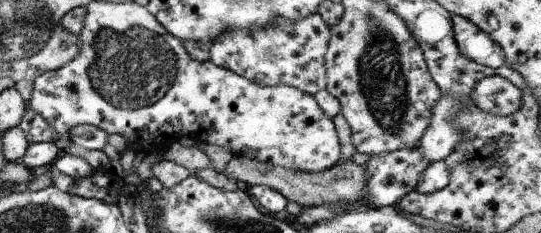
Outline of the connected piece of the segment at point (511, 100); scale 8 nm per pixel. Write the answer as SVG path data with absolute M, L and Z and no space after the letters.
M499 75L482 78L470 96L476 108L494 116L512 116L522 104L522 92Z

